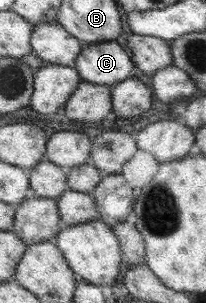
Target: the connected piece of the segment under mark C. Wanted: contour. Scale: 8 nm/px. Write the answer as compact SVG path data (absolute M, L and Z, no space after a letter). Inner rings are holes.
M110 40L108 43L84 44L75 68L82 81L113 87L132 75L134 62L120 43Z

